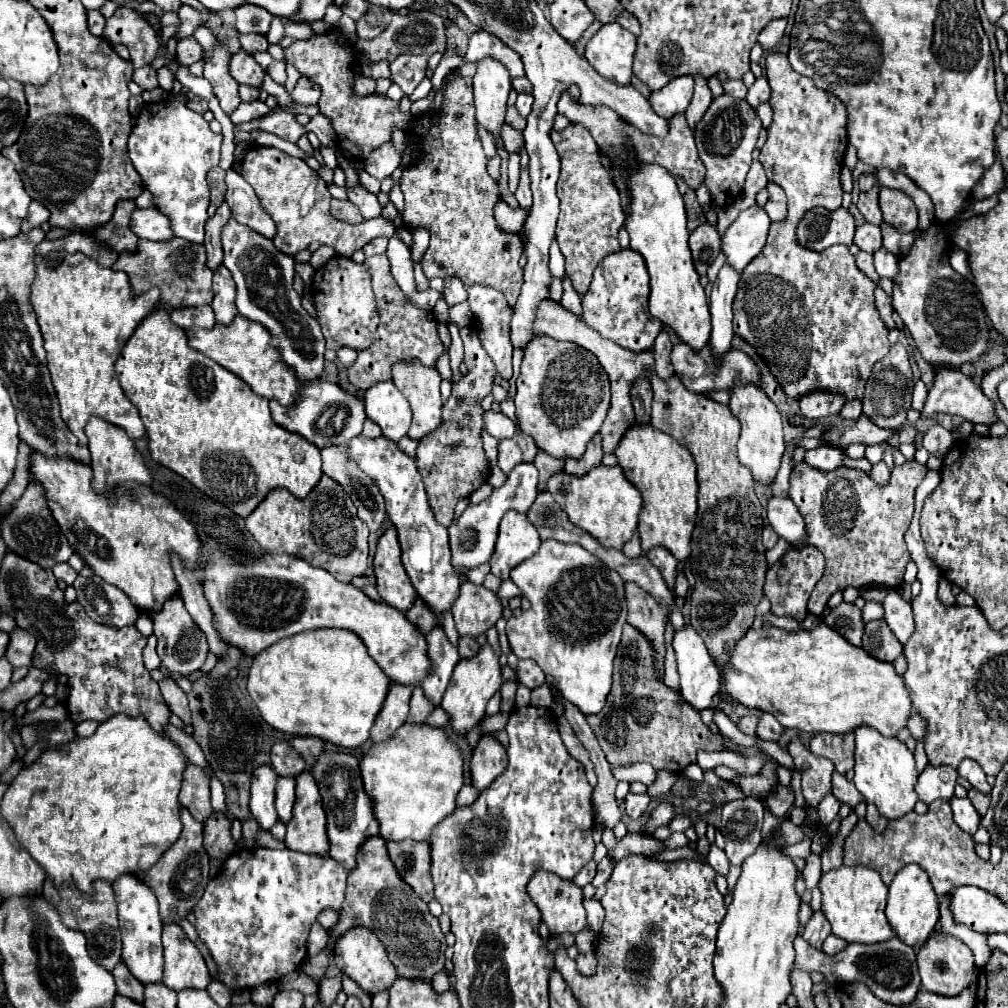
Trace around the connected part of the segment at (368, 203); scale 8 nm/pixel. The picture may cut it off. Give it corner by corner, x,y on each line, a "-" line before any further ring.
362,185
349,189
349,201
359,207
363,219
375,219
381,215
381,205
377,203
377,197

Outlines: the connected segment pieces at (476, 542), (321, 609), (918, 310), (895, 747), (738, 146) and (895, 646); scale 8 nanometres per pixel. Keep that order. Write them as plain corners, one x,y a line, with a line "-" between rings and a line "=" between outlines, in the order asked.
521,463
521,465
513,467
513,471
509,473
509,477
507,477
503,487
493,489
493,493
485,501
481,501
479,505
471,505
471,507
465,509
465,513
457,519
457,523
453,523
449,527
453,567
457,567
461,577
463,577
463,573
467,569
473,569
473,567
477,567
477,565
481,565
481,563
491,559
501,517
509,509
517,509
519,513
527,513
531,509
533,501
537,499
537,495
539,495
539,489
537,489
537,467
533,463
=
265,553
259,561
239,563
223,555
213,555
203,573
203,589
205,597
209,597
209,605
213,605
213,613
217,613
217,631
221,633
221,637
225,637
225,641
243,649
245,655
253,657
263,649
275,645
277,641
297,635
301,631
339,627
357,633
367,645
369,655
381,665
381,669
393,681
417,687
425,677
429,677
431,659
427,655
427,639
421,633
421,629
417,629
417,625
413,625
405,617
403,611
369,599
361,589
353,587
351,583
337,581
331,573
327,573
325,569
311,567
307,565
307,561
=
909,253
899,265
901,271
893,277
893,309
913,335
923,359
931,365
953,367
977,361
989,349
991,329
973,281
961,277
955,269
945,269
941,253
=
857,727
855,731
855,785
863,793
867,803
875,803
879,813
887,819
899,819
905,813
913,811
917,799
915,783
917,783
917,769
913,753
907,749
905,743
899,739
889,739
881,735
873,727
=
721,95
713,99
705,117
699,121
695,129
695,141
699,157
707,167
705,185
709,187
709,193
717,205
731,205
741,195
745,177
753,161
751,153
755,149
759,131
761,119
757,117
755,109
747,101
735,99
731,95
=
885,619
869,621
865,625
863,647
867,653
881,661
895,661
903,653
903,645
897,641

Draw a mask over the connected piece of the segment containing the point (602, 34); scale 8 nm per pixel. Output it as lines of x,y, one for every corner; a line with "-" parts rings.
617,21
603,25
587,43
585,59
601,73
601,77
629,85
633,77
633,57
637,51
637,35
623,29

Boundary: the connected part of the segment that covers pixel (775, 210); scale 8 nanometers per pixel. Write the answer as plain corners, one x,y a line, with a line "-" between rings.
769,181
767,185
769,191
769,201
765,203
765,211
769,211
771,221
783,221
787,217
787,197
785,191
781,189
781,185

